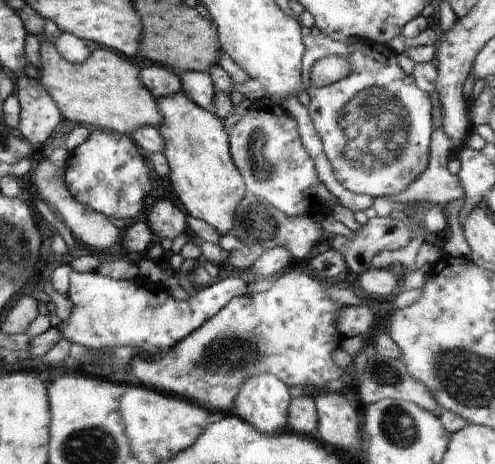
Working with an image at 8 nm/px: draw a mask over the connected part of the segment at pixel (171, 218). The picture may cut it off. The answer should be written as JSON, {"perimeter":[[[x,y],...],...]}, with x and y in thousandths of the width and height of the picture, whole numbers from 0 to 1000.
{"perimeter":[[[335,427],[313,435],[295,474],[317,517],[329,513],[349,517],[362,504],[370,504],[378,491],[378,478],[374,478],[374,466],[366,461],[366,453],[358,444],[349,444],[345,433]]]}

